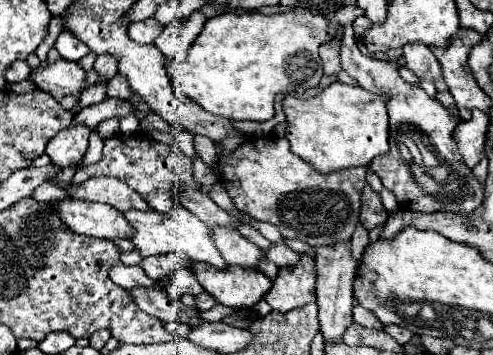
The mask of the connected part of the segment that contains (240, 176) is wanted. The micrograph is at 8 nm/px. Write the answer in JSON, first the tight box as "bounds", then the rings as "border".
{"bounds":[222,136,366,246],"border":[[[266,136],[250,138],[242,146],[238,146],[222,164],[222,180],[240,212],[246,212],[260,222],[270,222],[278,226],[284,238],[302,240],[310,246],[330,246],[338,242],[348,242],[360,222],[360,196],[362,188],[366,186],[366,168],[348,168],[330,174],[320,174],[314,172],[308,162],[290,152],[290,144],[286,138]]]}

